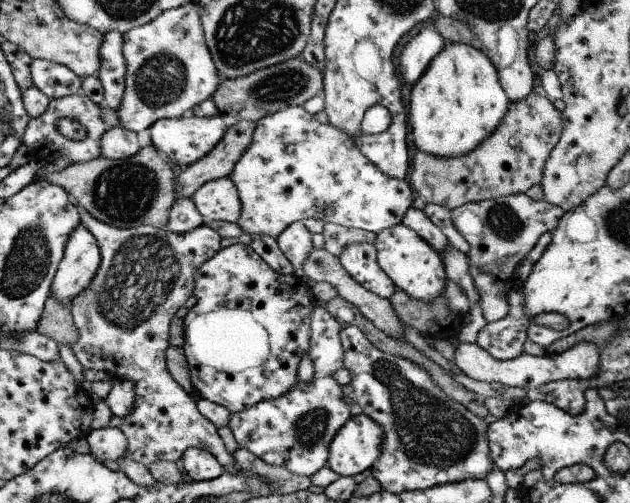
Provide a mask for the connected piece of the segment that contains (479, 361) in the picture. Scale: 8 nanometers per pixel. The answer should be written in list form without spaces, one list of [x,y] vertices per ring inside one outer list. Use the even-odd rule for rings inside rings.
[[[580,342],[560,354],[546,353],[536,356],[523,352],[516,358],[501,361],[488,354],[477,343],[459,343],[453,363],[458,366],[460,372],[464,372],[474,380],[500,382],[504,386],[514,386],[514,388],[535,389],[552,381],[590,380],[592,376],[598,374],[598,368],[600,368],[600,350],[592,342]]]

